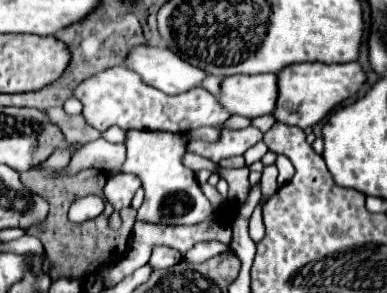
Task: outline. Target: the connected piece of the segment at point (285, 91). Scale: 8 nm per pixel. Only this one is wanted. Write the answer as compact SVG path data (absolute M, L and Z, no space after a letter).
M294 63L278 73L278 103L274 117L286 125L312 127L330 115L342 101L356 95L366 83L368 75L360 63L324 65L324 63Z

